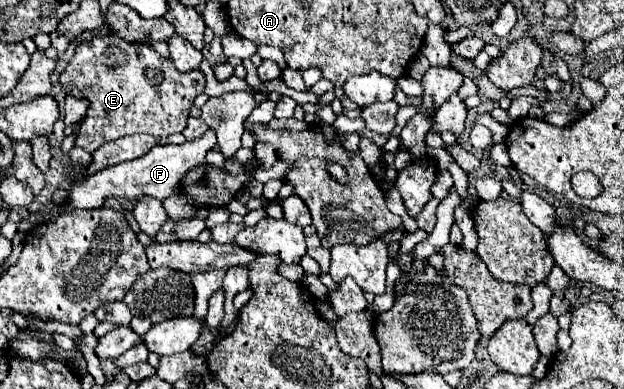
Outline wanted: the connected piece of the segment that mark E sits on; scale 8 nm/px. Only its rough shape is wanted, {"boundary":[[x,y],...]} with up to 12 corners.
{"boundary":[[97,35],[59,75],[91,107],[75,145],[181,133],[201,71]]}

